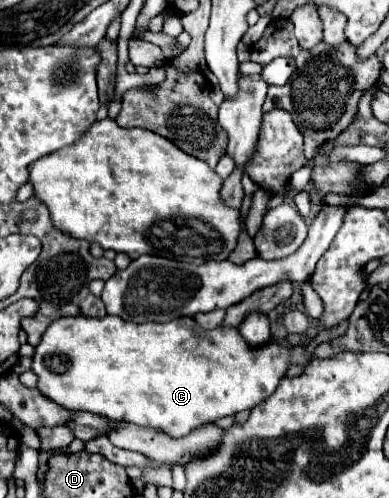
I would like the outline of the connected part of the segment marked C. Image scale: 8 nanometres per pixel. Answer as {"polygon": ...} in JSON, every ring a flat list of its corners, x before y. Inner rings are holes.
{"polygon":[[106,315,102,319,60,317,52,321,36,347,32,369,38,375,38,391,64,409,90,411,114,421,156,427,166,435,184,437,200,425,250,411,274,393,290,365,308,367,310,359,312,355,302,343,284,347,270,339,258,349,248,345,236,327,202,329,192,317,174,319,172,323,130,323]]}

